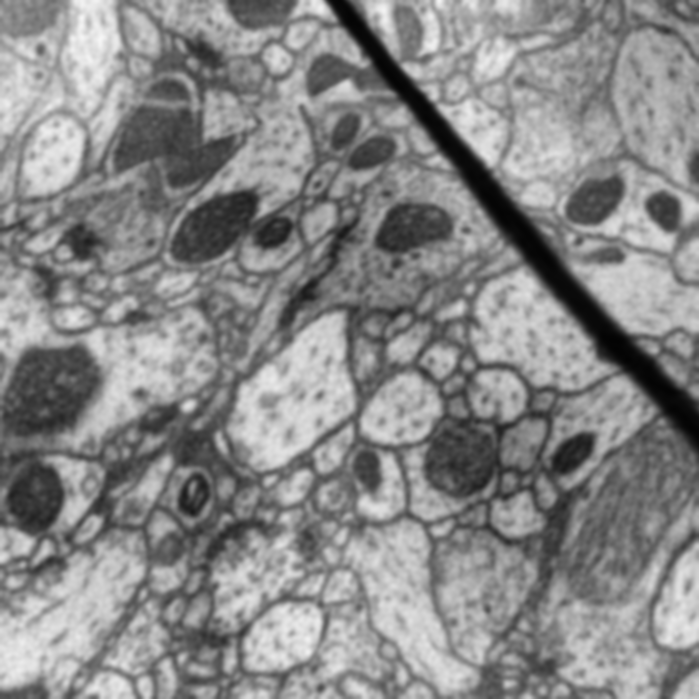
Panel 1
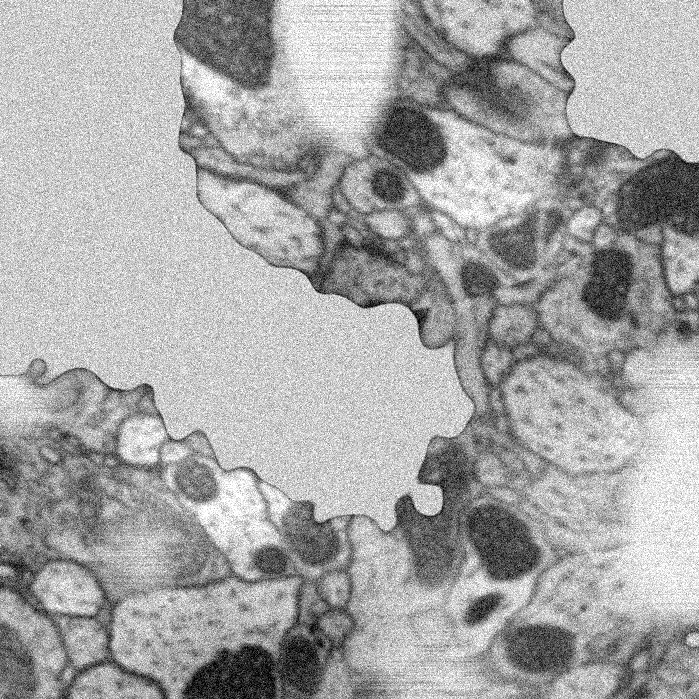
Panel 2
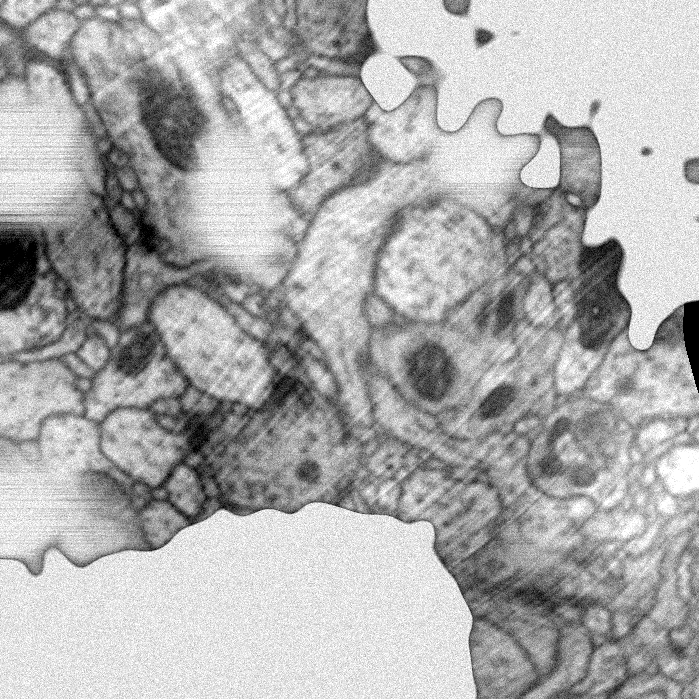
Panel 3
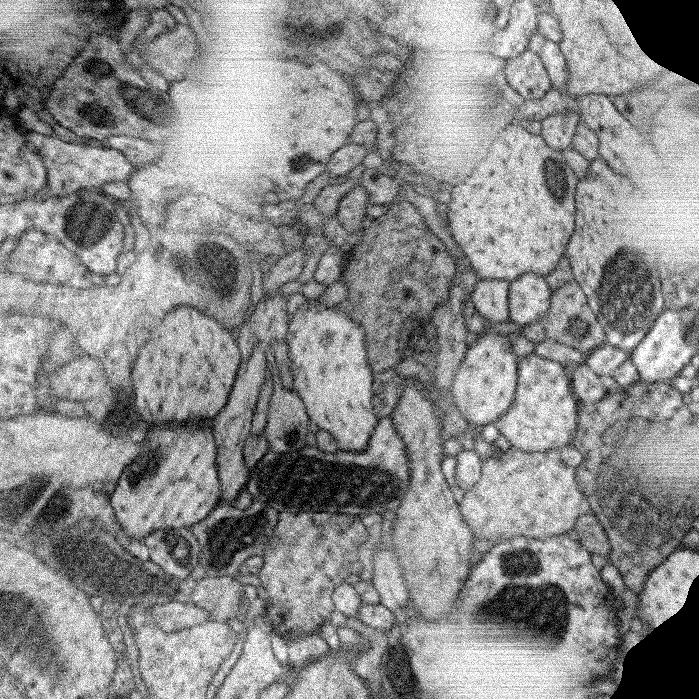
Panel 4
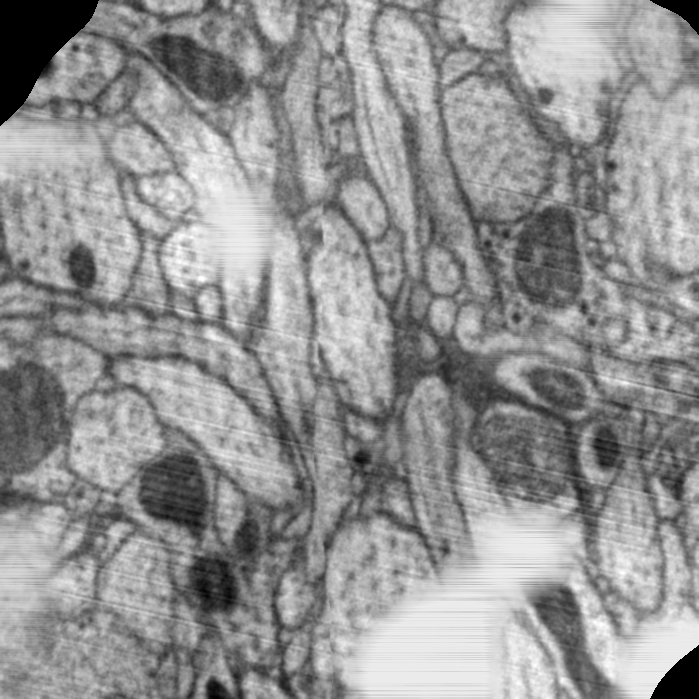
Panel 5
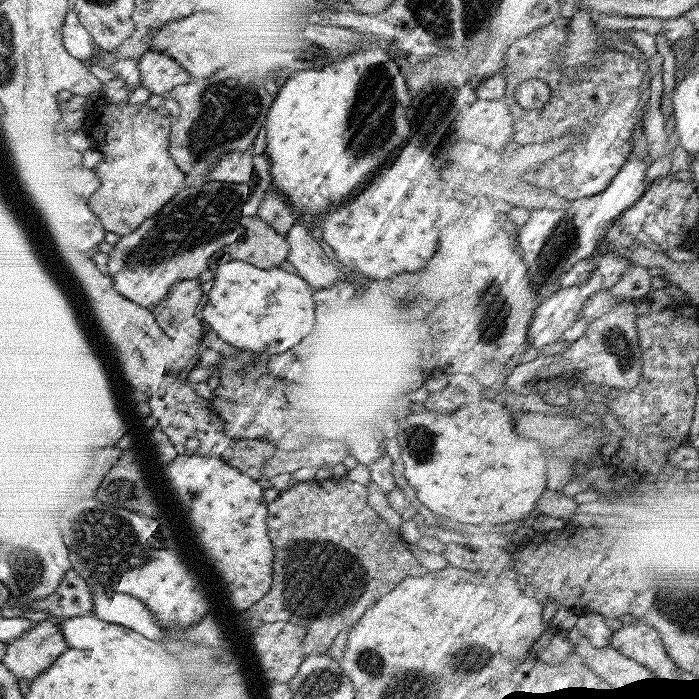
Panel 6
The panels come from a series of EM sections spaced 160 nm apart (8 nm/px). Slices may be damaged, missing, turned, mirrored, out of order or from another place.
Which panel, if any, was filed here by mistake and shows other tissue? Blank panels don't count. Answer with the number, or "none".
5

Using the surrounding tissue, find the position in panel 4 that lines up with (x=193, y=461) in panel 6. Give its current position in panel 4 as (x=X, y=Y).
(x=477, y=255)

